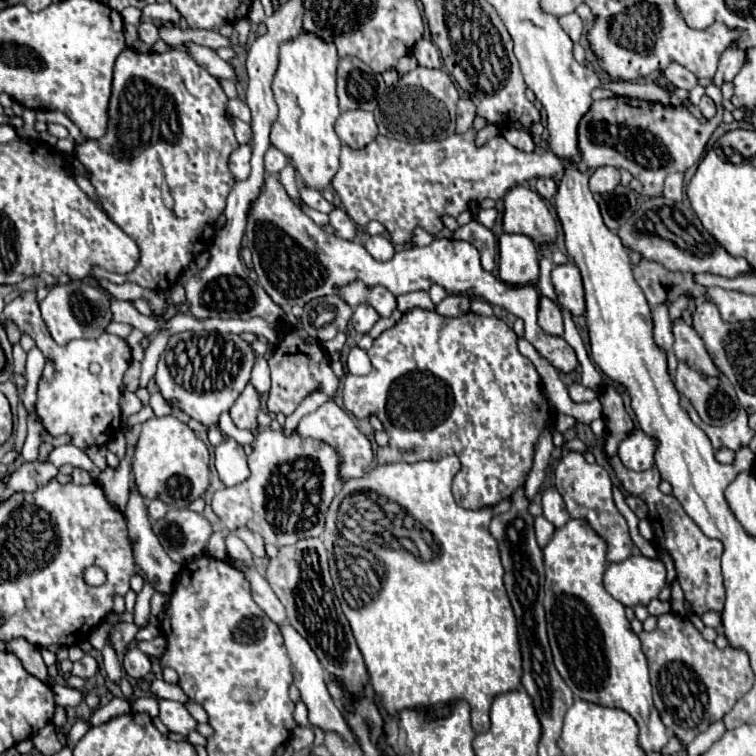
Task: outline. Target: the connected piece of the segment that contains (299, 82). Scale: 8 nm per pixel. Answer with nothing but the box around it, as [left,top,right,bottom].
[270,33,342,191]

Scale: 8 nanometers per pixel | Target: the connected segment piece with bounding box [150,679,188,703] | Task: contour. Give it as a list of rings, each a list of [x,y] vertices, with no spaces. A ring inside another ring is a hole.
[[[162,679],[152,681],[150,691],[152,691],[152,695],[156,695],[156,697],[160,697],[160,699],[172,699],[172,701],[180,701],[180,703],[188,701],[188,697],[184,695],[184,691],[182,691],[178,685],[166,683],[166,681],[162,681]]]

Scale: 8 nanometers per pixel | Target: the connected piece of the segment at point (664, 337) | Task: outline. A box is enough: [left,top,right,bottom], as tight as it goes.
[652,305,672,351]

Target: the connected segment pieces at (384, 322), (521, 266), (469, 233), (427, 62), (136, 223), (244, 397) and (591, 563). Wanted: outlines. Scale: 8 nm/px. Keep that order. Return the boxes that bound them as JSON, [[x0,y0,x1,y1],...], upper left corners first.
[[368,311,402,339],[500,233,538,287],[454,203,496,271],[414,39,442,67],[74,49,238,291],[230,383,260,433],[544,519,668,753]]

